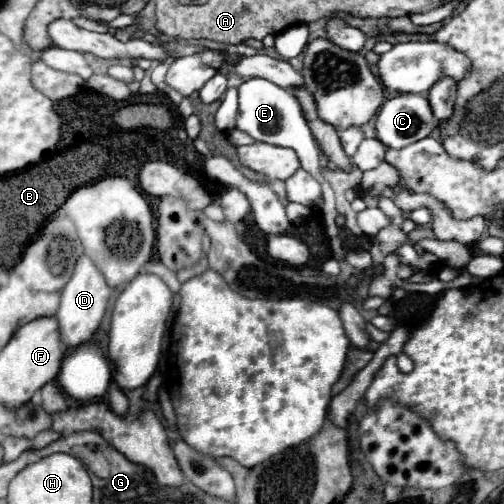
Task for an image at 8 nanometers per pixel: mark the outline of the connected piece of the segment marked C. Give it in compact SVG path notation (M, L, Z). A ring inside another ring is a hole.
M397 94L383 102L377 114L377 140L387 148L405 148L427 138L437 126L429 100L421 94Z

